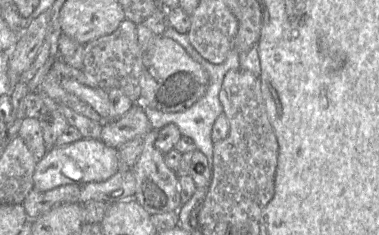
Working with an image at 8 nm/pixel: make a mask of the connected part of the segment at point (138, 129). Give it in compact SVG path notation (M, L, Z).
M134 103L122 117L104 121L100 140L109 147L119 149L136 137L143 137L151 129L153 128L144 112L144 106Z

